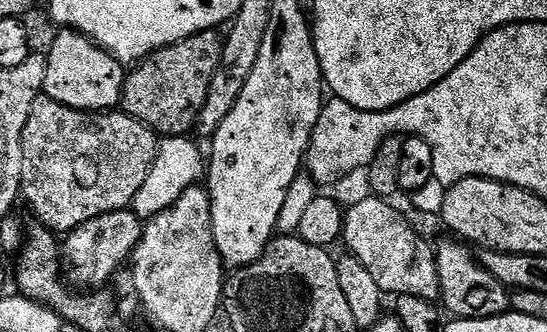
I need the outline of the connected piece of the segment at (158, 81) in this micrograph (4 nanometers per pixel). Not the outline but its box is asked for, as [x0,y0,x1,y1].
[120,30,222,138]

